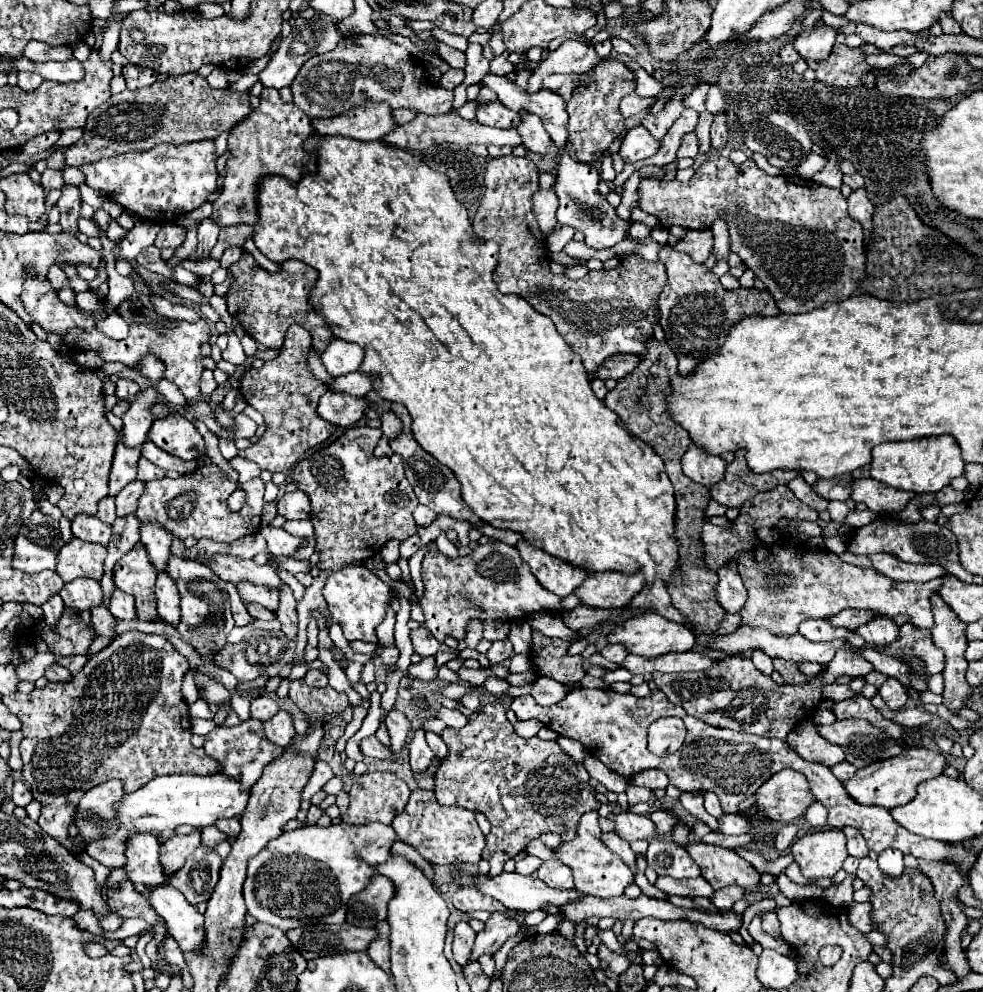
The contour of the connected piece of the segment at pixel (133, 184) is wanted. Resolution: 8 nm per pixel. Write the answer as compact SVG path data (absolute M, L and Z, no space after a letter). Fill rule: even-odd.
M203 141L187 145L161 145L153 147L153 151L127 153L79 169L83 169L89 187L103 191L111 201L119 203L129 213L153 223L169 223L183 213L201 207L215 191L215 161L215 143Z

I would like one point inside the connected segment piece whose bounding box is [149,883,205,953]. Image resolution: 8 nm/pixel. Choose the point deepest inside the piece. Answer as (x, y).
(185, 924)

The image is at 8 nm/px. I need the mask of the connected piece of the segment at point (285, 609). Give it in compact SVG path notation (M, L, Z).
M283 583L279 597L281 597L281 603L279 603L279 609L277 609L277 619L283 623L283 633L287 637L297 637L297 613L295 613L297 599L293 597L291 587Z

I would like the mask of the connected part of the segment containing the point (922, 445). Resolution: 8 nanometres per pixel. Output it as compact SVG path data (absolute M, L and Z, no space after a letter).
M951 435L939 437L925 437L917 441L891 441L881 443L873 449L871 461L871 477L903 491L915 493L935 493L941 491L951 479L963 475L963 459L959 443Z

